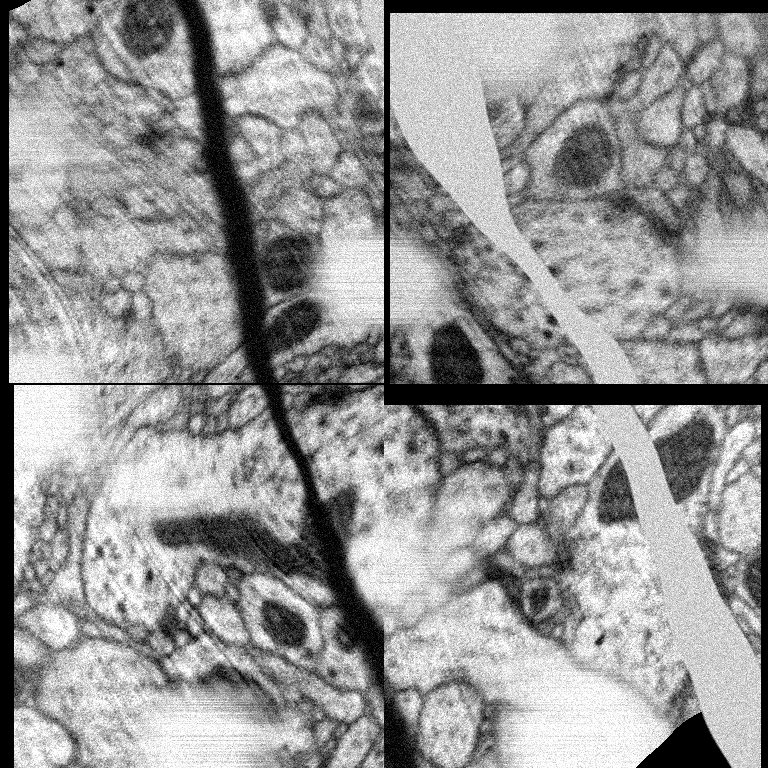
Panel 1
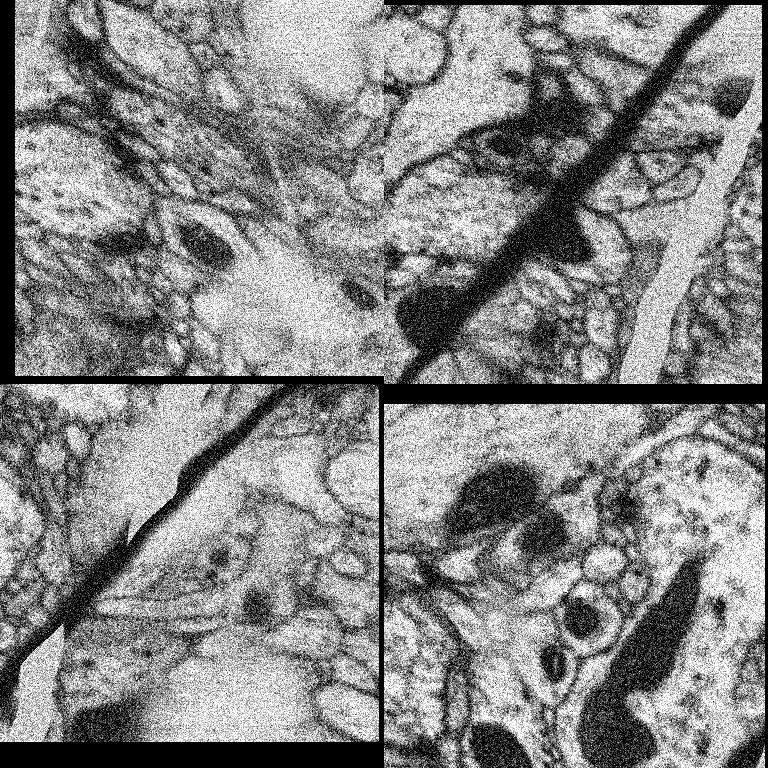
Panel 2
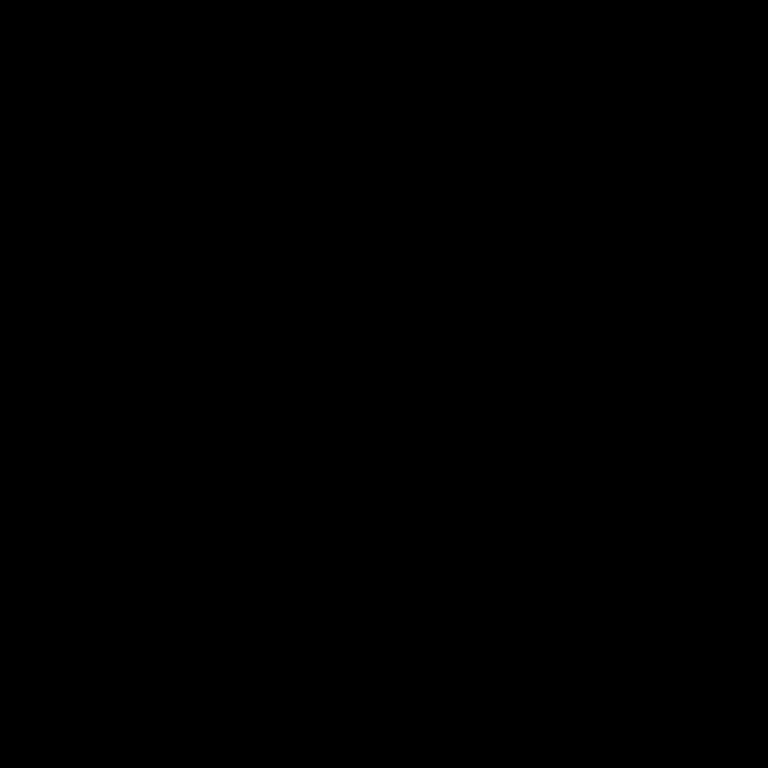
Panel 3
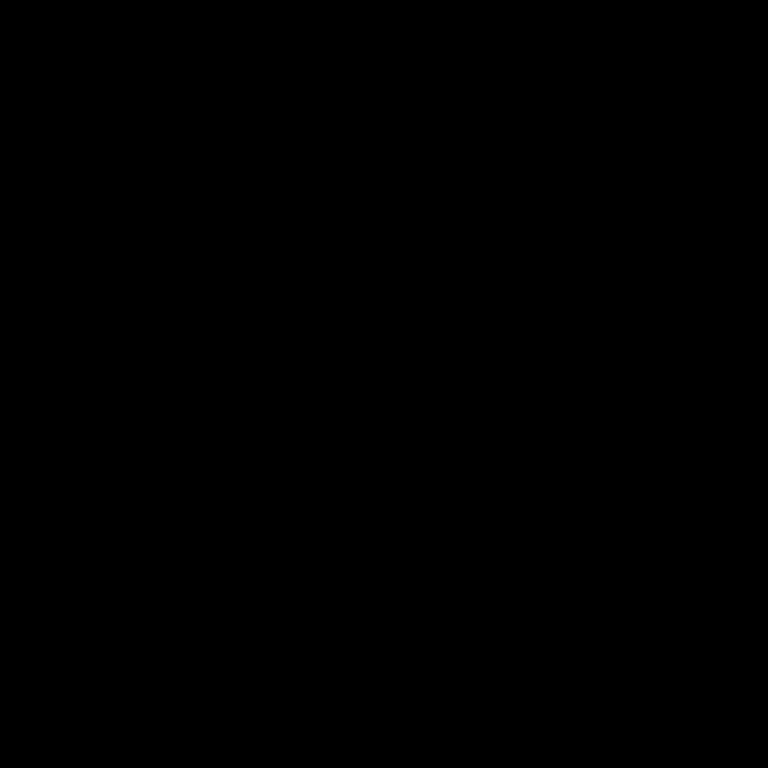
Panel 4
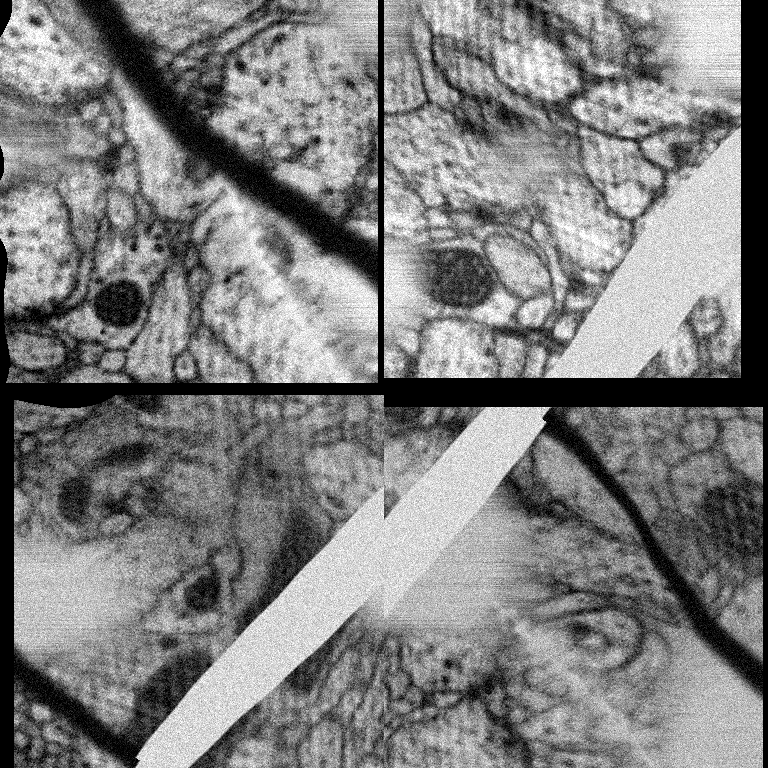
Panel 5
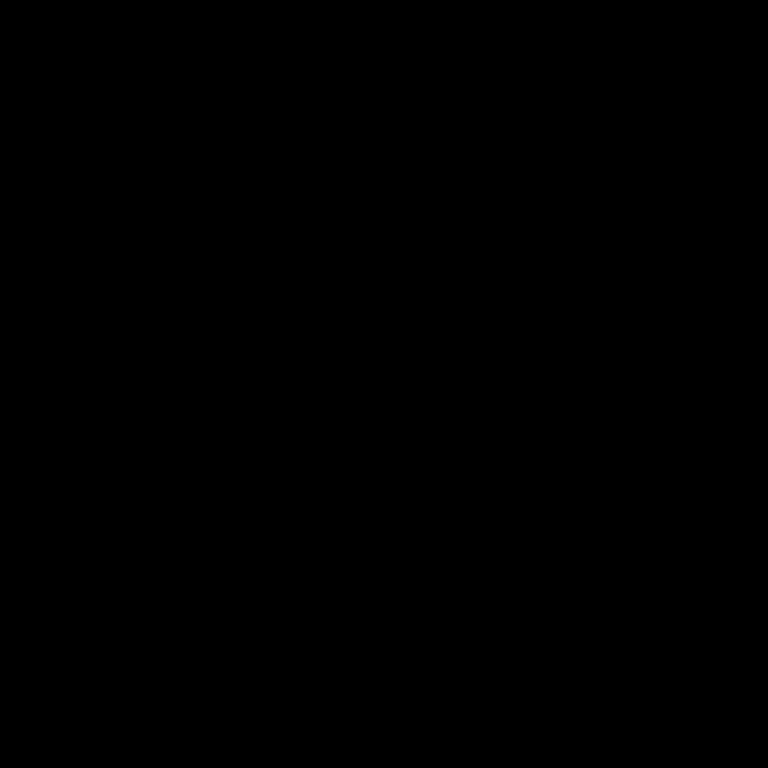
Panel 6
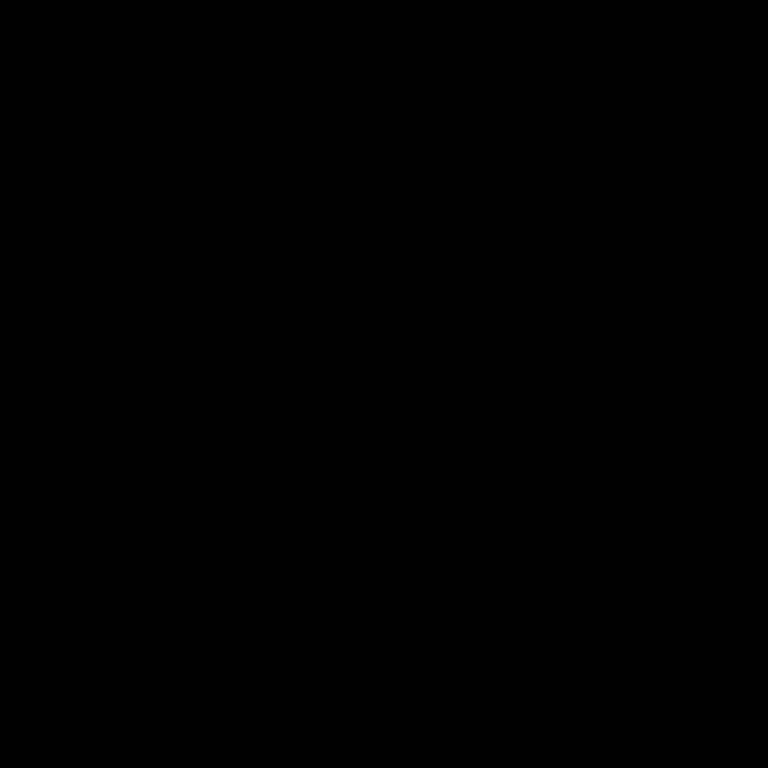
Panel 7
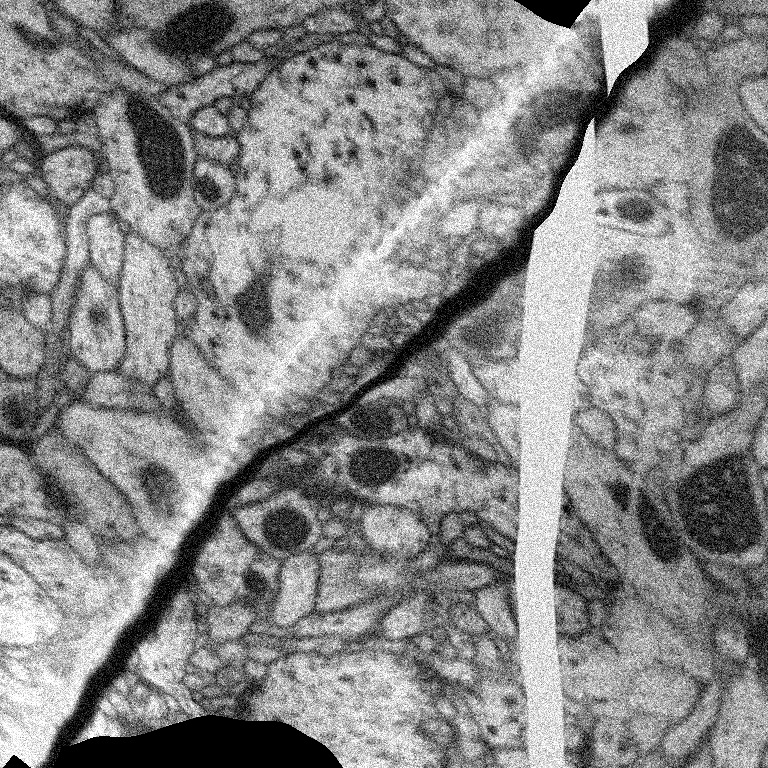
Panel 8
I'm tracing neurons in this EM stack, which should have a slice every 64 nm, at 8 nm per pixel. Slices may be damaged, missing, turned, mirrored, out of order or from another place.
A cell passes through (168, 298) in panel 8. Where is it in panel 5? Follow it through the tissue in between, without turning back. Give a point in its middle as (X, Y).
(153, 355)

